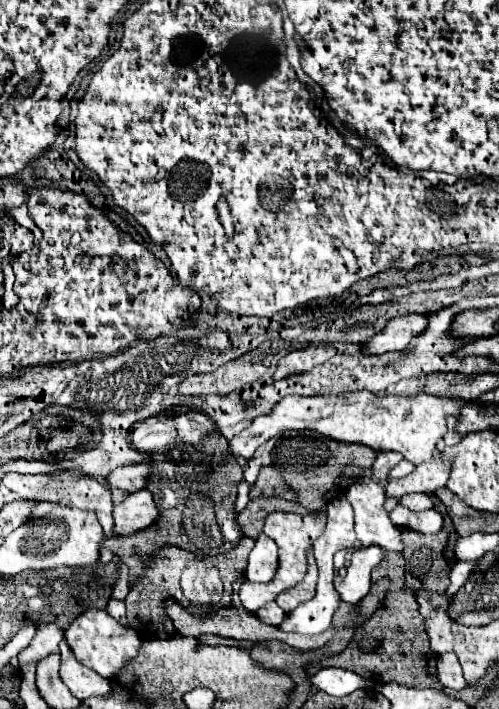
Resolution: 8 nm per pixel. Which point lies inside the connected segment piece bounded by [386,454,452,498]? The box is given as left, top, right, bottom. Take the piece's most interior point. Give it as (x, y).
(427, 477)

